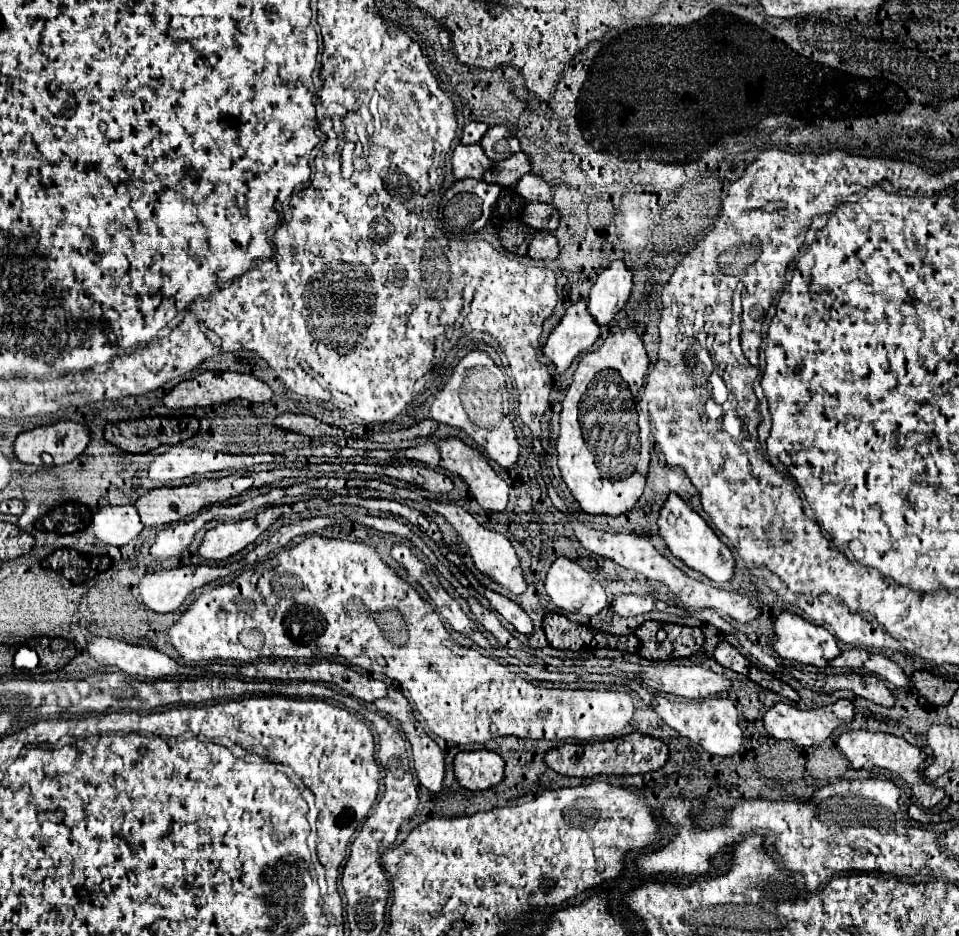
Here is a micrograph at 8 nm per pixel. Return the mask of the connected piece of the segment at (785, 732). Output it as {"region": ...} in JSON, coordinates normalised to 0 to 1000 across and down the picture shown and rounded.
{"region":[[[874,747],[868,753],[847,755],[847,757],[832,757],[832,755],[820,753],[820,751],[809,751],[809,753],[805,753],[805,757],[799,760],[797,777],[809,790],[824,790],[830,796],[843,798],[843,796],[855,796],[857,792],[861,792],[861,787],[865,787],[865,783],[874,775],[886,770],[888,766],[891,766],[891,753],[886,749],[882,749],[882,747]]]}

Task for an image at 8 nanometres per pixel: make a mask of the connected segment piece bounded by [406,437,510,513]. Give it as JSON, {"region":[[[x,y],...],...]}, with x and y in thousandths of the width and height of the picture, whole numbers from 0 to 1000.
{"region":[[[467,467],[467,469],[459,469],[459,471],[450,471],[450,473],[442,473],[442,475],[432,475],[423,480],[423,490],[436,490],[440,495],[446,497],[459,497],[463,501],[467,501],[469,505],[482,510],[488,518],[492,529],[496,531],[496,535],[503,540],[505,546],[509,548],[519,548],[528,544],[530,537],[530,516],[513,501],[513,497],[509,495],[509,490],[494,478],[486,475],[482,469],[478,467]]]}

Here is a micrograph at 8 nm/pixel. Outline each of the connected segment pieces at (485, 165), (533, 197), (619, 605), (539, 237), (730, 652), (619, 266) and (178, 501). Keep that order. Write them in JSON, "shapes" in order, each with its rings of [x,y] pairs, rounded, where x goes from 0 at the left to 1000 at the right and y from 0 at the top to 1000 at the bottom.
{"shapes":[[[[478,155],[471,163],[471,185],[475,191],[503,191],[511,178],[513,172],[505,166],[501,155]]],[[[548,185],[542,193],[540,193],[540,206],[548,213],[548,215],[565,215],[565,217],[576,217],[576,198],[569,196],[565,189],[557,187],[557,185]]],[[[644,636],[638,644],[638,651],[647,659],[669,657],[669,655],[682,651],[682,640],[678,636]]],[[[559,249],[555,260],[553,260],[553,266],[551,266],[551,272],[557,275],[557,277],[580,277],[582,275],[582,255],[578,253],[578,249]]],[[[757,685],[749,687],[747,698],[745,698],[745,704],[747,704],[753,713],[763,715],[763,717],[765,717],[765,691],[763,691],[763,689],[759,689]]],[[[640,277],[619,302],[615,311],[613,332],[626,347],[634,347],[640,337],[651,328],[659,311],[659,290],[649,277]]],[[[238,507],[231,512],[211,512],[206,518],[190,518],[190,520],[165,520],[165,522],[156,522],[152,529],[148,529],[146,533],[142,533],[140,542],[144,544],[144,550],[148,554],[148,559],[152,563],[163,563],[163,561],[171,561],[171,559],[181,559],[181,557],[192,557],[196,550],[209,546],[209,542],[213,540],[225,540],[231,537],[244,529],[250,529],[252,525],[273,518],[273,510],[261,507],[259,510],[246,510],[246,507]]]]}

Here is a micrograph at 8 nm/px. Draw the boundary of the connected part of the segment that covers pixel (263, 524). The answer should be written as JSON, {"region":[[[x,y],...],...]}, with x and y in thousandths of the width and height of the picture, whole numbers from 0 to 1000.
{"region":[[[282,540],[269,548],[267,557],[252,554],[242,559],[227,559],[225,563],[215,567],[206,584],[206,593],[221,599],[236,597],[261,582],[284,559],[284,554],[290,552],[294,552],[294,540]]]}

